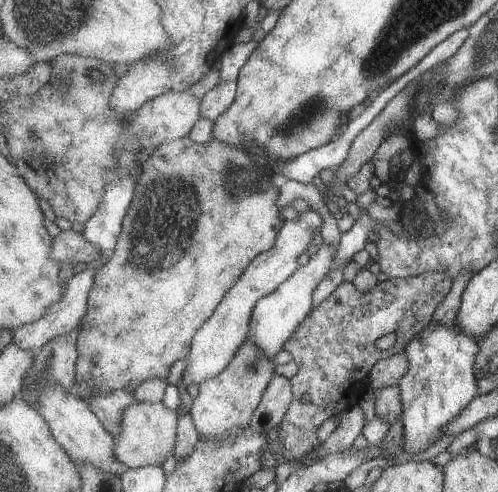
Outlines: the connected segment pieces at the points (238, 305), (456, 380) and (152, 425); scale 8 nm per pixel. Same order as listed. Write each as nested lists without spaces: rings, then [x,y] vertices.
[[[309,208],[298,214],[299,218],[285,221],[279,231],[277,240],[269,251],[263,252],[247,267],[246,272],[239,278],[239,282],[231,288],[229,294],[218,305],[215,314],[198,330],[192,342],[188,364],[183,371],[179,384],[186,388],[188,385],[203,384],[209,378],[219,376],[231,364],[239,348],[251,330],[251,316],[256,304],[278,286],[281,286],[299,268],[299,258],[307,252],[307,246],[312,243],[313,230],[320,228],[323,218],[315,210]]]
[[[434,320],[411,340],[405,349],[405,356],[410,360],[409,370],[400,384],[405,452],[418,453],[437,442],[441,438],[439,430],[455,420],[480,395],[474,365],[479,351],[479,343],[473,336],[465,334],[455,324],[443,326],[435,324]]]
[[[147,402],[131,404],[123,414],[121,432],[115,438],[115,457],[130,468],[144,466],[162,466],[171,454],[175,454],[178,439],[178,410],[167,408],[163,402],[147,404]]]

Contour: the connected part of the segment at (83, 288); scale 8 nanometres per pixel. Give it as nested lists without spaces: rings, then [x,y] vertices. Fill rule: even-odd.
[[[98,262],[86,264],[83,271],[73,275],[73,278],[67,284],[67,292],[59,302],[55,302],[51,308],[47,308],[45,316],[34,322],[19,327],[12,336],[12,341],[19,344],[23,350],[46,350],[46,344],[54,338],[62,334],[69,334],[75,328],[80,326],[80,322],[87,314],[89,304],[89,294],[93,284],[95,284],[95,276],[98,270]]]

